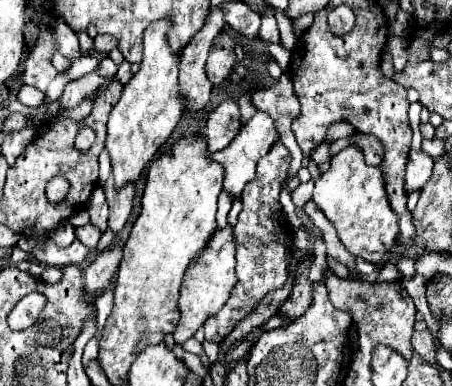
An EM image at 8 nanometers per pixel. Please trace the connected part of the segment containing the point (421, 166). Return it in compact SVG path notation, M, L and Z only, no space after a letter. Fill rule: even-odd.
M411 150L409 162L407 162L407 174L405 174L405 192L421 192L427 180L431 178L433 158L427 156L423 150Z

